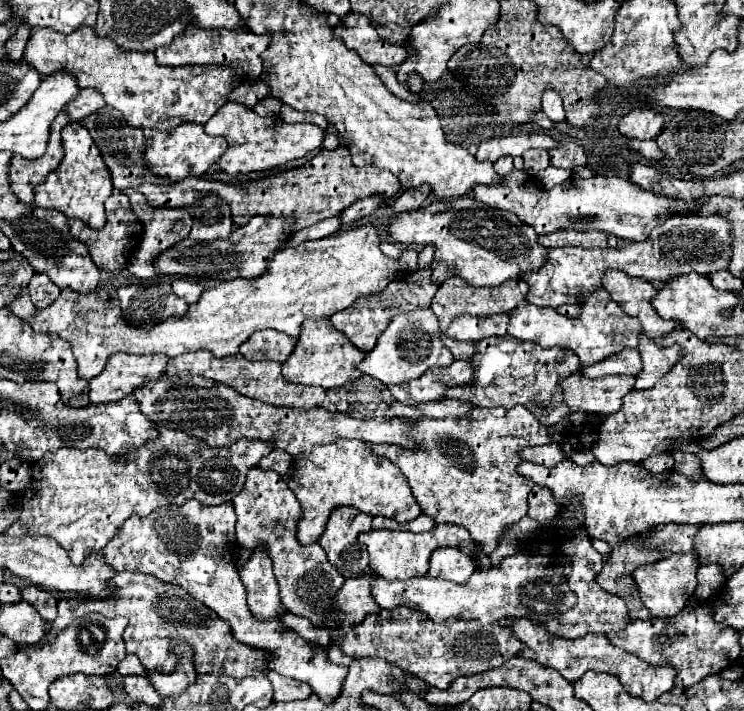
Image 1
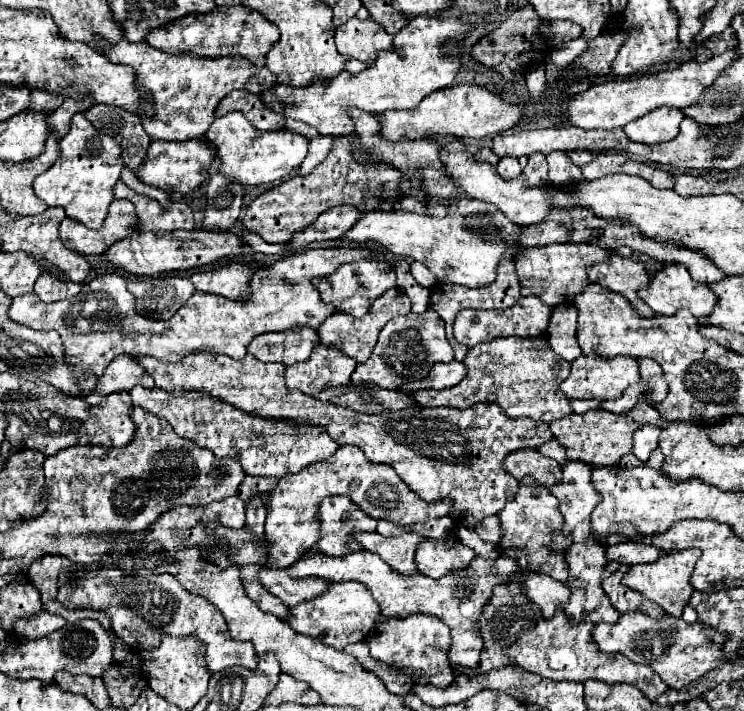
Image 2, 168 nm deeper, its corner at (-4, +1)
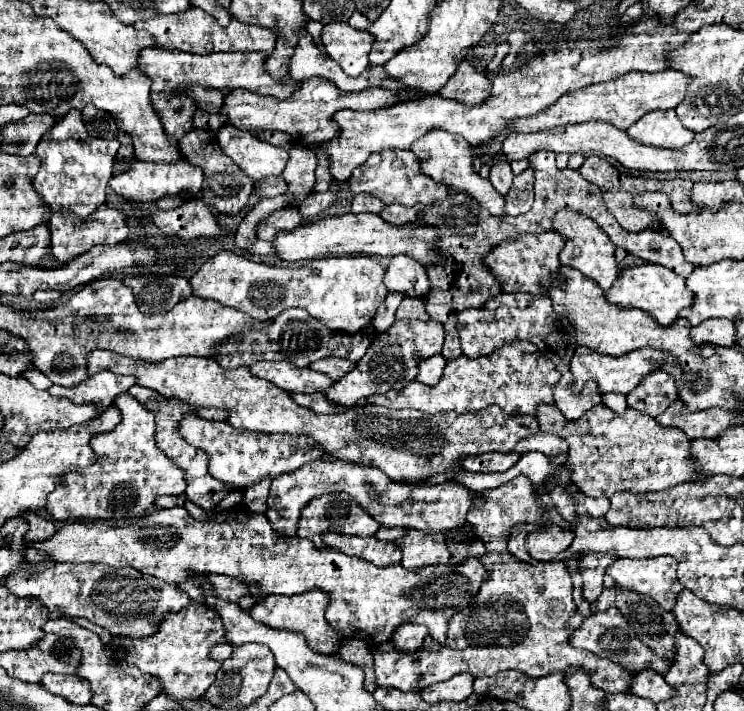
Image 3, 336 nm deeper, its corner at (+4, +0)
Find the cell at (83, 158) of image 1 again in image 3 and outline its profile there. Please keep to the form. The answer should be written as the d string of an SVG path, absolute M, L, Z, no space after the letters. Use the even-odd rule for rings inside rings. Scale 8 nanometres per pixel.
M69 110L55 122L51 132L71 132L73 138L41 140L37 144L35 154L41 160L41 168L33 178L33 188L39 196L43 196L43 202L51 208L51 212L73 212L79 218L87 218L105 204L105 188L113 176L113 158L117 156L121 144L117 140L89 136L79 110Z

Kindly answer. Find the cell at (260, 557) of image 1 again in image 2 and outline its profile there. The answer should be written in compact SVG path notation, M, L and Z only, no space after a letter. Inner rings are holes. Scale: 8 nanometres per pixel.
M343 445L335 451L335 455L327 461L319 461L315 465L307 465L299 473L281 477L277 487L271 493L271 501L267 505L265 519L265 535L267 535L267 569L281 571L293 565L305 551L309 551L319 537L319 503L327 495L347 495L361 511L371 515L373 519L387 519L397 525L421 523L433 517L447 515L447 501L437 501L435 505L419 501L411 489L401 481L401 477L385 463L367 461L365 453L355 445Z

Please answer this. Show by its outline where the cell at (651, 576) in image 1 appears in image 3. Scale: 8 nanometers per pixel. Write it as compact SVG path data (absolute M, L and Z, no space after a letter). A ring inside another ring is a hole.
M651 558L651 560L615 560L607 574L617 580L617 586L637 590L651 596L663 610L675 606L675 598L681 592L679 580L675 576L675 558Z

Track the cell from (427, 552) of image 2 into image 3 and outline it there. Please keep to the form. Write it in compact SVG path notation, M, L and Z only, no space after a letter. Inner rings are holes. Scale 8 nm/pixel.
M407 530L403 538L395 540L395 544L403 550L401 564L405 568L447 564L451 558L443 534L423 534L421 530Z

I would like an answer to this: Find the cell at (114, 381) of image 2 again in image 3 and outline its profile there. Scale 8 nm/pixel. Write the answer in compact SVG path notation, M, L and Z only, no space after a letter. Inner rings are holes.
M103 370L69 388L55 384L49 388L49 394L69 398L73 404L95 404L97 410L103 412L107 406L113 404L117 394L127 392L133 384L135 378L131 376L117 376L111 374L109 370Z

